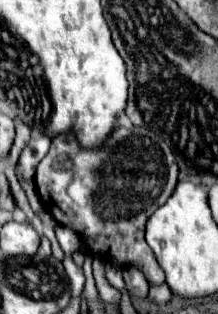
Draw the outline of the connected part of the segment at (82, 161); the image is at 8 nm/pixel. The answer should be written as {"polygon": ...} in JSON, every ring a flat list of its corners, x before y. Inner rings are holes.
{"polygon":[[120,126,102,150,80,150,80,144,72,136,56,136,50,152,36,168,36,190,46,212,62,226,72,228,84,242,90,254,98,254,104,262,116,262,120,266,138,268,148,284,164,284,164,272,158,266,152,250,144,240,146,220,172,196,178,184,178,164,174,154,160,136,148,128,124,128]]}

